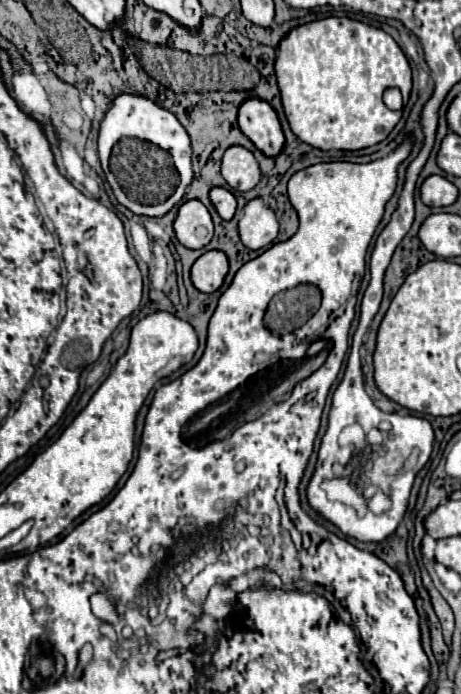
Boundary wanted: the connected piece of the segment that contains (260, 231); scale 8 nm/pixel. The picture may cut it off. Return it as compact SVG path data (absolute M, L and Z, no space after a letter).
M254 197L244 205L238 231L242 243L248 249L264 249L270 247L278 235L278 219L274 211L262 201L262 197Z

